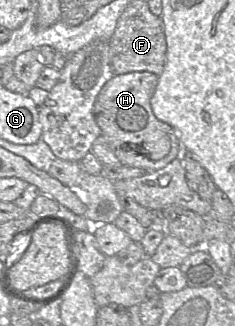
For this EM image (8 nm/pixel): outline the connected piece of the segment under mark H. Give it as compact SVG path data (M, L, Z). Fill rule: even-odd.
M129 72L116 74L99 92L93 106L93 115L109 146L123 166L138 167L146 171L157 171L176 158L181 158L183 147L177 132L167 123L160 121L151 108L151 97L155 92L159 76L152 72ZM154 131L165 132L171 143L170 152L162 159L151 160L141 147L145 135Z

